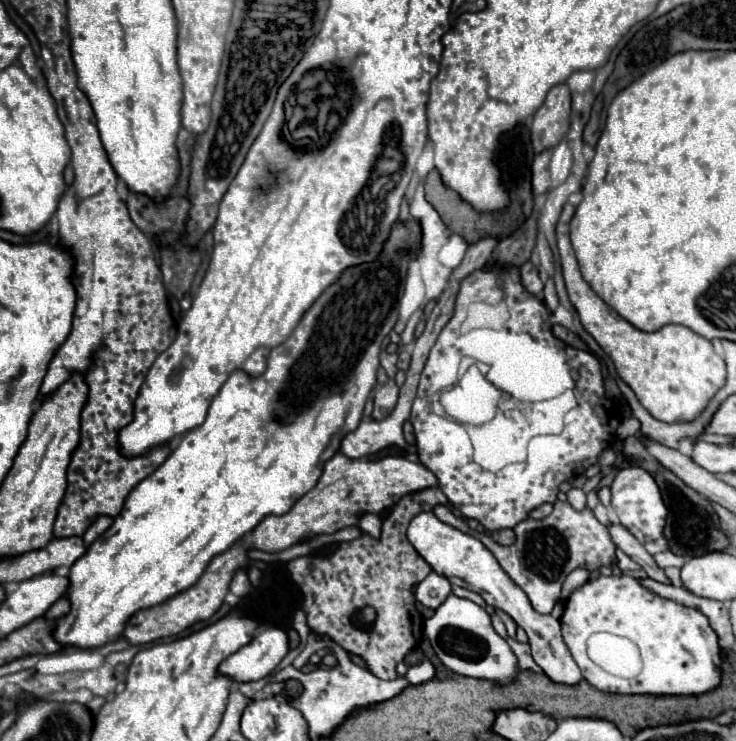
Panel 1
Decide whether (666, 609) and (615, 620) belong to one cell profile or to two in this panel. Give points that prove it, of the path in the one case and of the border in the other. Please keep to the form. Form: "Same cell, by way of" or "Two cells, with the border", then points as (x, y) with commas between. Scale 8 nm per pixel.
Same cell, by way of (614, 618)

